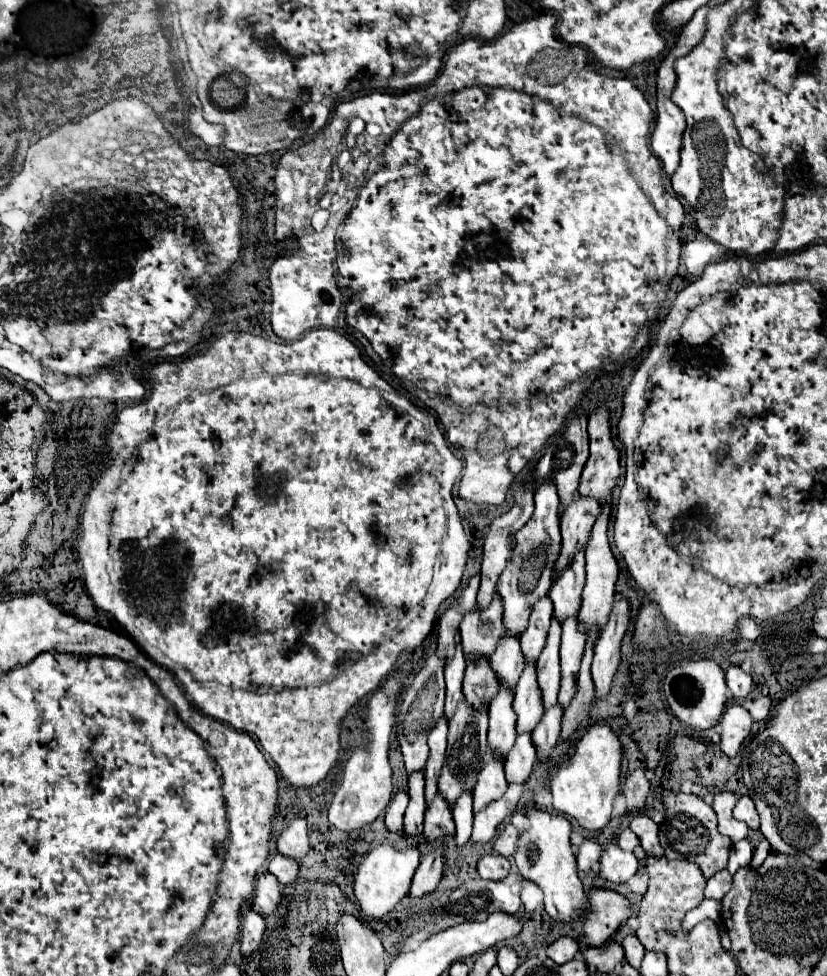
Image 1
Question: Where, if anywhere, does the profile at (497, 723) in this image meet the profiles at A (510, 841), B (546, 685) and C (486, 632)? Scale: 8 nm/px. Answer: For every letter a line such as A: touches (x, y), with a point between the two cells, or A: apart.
A: apart
B: apart
C: apart

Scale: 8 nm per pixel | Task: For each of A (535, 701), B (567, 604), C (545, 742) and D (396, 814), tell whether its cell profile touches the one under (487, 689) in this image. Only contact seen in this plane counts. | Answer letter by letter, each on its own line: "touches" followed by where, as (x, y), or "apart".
A: apart
B: apart
C: apart
D: apart

